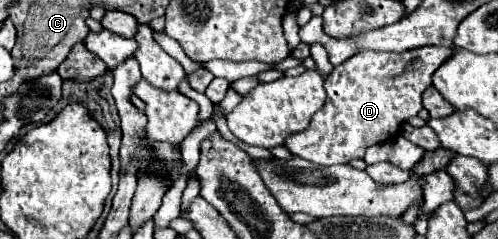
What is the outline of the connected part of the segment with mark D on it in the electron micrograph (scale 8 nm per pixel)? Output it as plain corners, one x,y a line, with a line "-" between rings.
423,46
417,50
405,50
405,52
361,52
345,60
341,66
335,66
331,72
331,78
325,80
327,100
323,108
311,118
305,132
291,134
283,146
289,148
293,156
305,158
309,162
331,166
331,164
349,164
351,160
363,158
365,150
377,142
385,142
399,134
399,126
407,122
409,118
417,116
423,108
421,94
425,88
431,86
433,72
453,54
453,48
443,46

